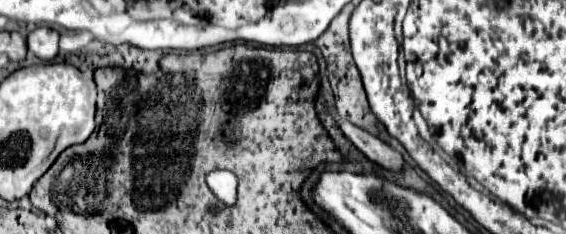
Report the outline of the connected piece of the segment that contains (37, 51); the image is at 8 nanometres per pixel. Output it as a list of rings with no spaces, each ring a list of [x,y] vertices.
[[[38,27],[28,35],[28,51],[42,61],[52,61],[58,55],[58,31]]]

